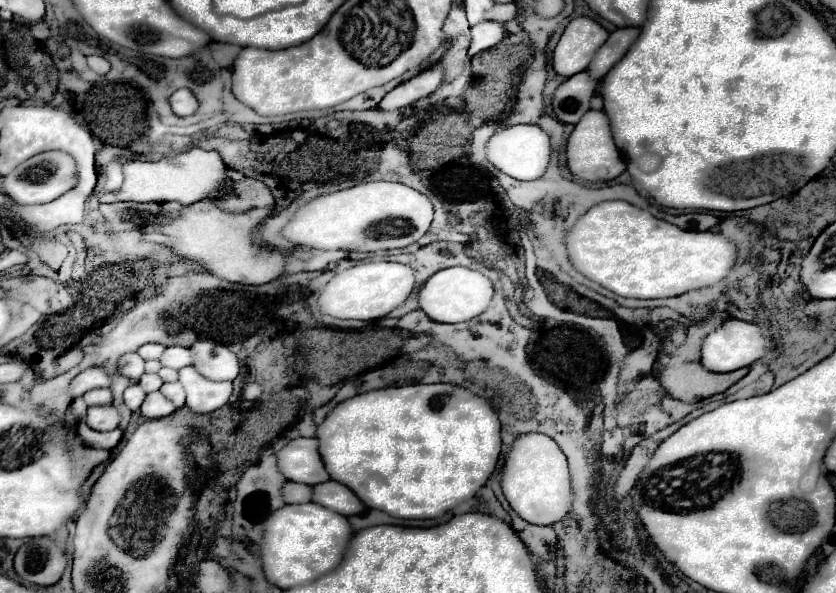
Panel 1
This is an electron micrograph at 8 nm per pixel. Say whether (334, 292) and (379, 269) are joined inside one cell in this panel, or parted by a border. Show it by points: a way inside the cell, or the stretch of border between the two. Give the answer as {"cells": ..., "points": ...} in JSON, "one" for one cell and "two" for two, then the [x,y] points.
{"cells":"one","points":[[356,273]]}

